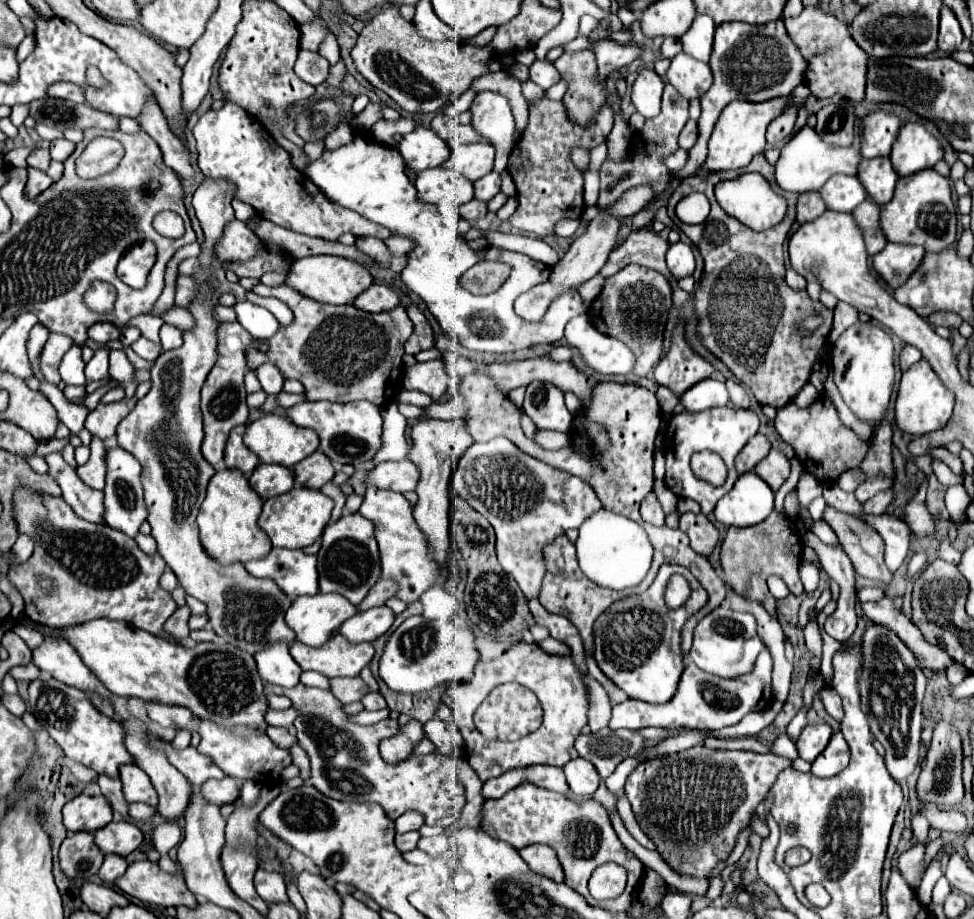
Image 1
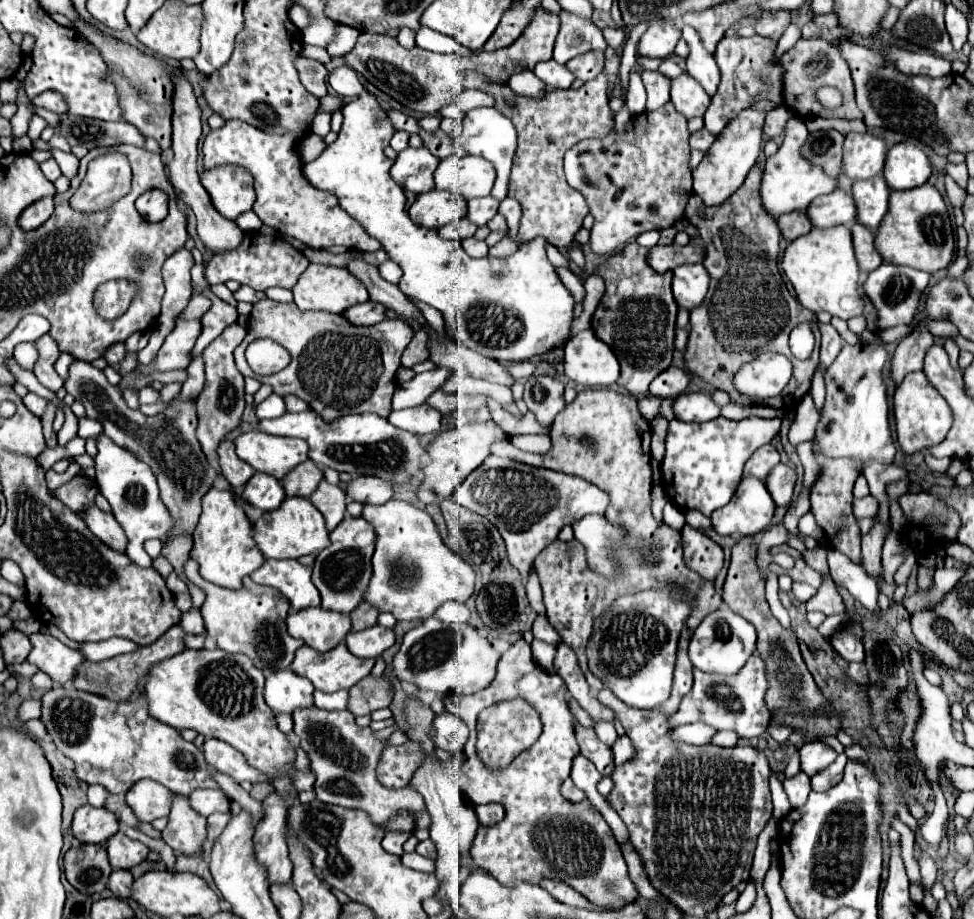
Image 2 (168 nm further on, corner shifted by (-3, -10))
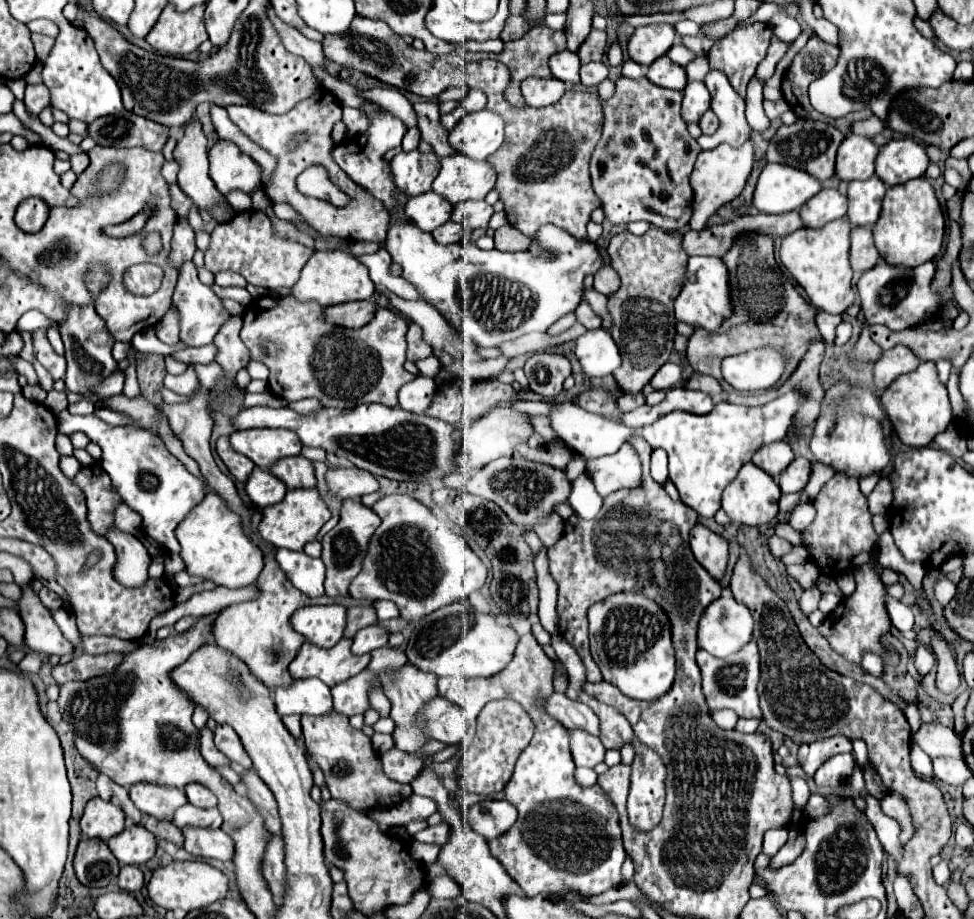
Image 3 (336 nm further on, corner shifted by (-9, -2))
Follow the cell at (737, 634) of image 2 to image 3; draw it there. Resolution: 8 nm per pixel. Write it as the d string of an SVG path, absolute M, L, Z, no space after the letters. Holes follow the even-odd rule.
M733 596L711 602L699 622L699 648L725 658L743 648L753 636L753 616Z

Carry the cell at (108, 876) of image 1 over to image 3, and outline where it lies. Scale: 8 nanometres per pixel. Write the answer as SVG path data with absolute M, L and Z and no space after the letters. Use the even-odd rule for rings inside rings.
M121 866L119 888L127 892L137 892L143 888L143 872L137 866Z

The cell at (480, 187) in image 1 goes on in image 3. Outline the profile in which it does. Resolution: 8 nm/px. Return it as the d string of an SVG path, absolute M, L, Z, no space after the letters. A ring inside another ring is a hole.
M467 200L463 206L463 226L471 226L471 230L487 228L489 218L493 216L493 206L489 206L485 200Z

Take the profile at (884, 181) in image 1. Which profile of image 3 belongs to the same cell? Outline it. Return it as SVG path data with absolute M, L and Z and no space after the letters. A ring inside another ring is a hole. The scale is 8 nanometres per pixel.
M877 176L863 182L851 182L847 190L847 220L851 222L851 226L871 228L881 214L881 202L885 192L887 184L881 182Z

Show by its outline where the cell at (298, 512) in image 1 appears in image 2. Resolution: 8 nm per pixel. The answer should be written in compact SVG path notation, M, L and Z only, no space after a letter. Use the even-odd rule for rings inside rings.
M287 498L277 510L265 512L253 526L255 542L265 558L301 558L305 554L317 554L329 546L329 532L325 528L323 514L311 504L309 498Z

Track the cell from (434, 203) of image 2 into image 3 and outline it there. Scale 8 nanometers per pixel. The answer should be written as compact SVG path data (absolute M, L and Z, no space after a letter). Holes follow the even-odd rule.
M433 192L413 196L403 206L405 218L419 226L423 232L433 232L435 228L445 224L451 218L451 210L453 206Z

